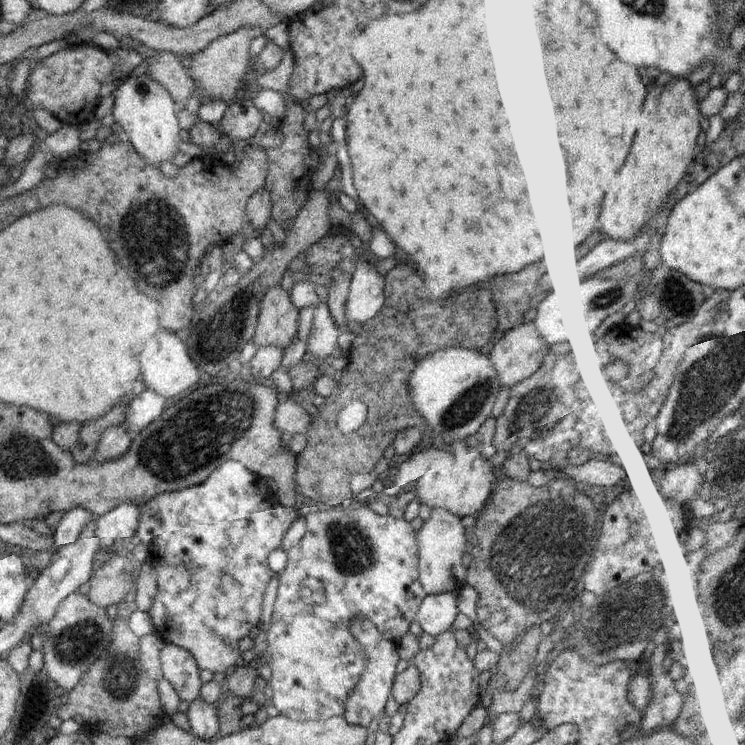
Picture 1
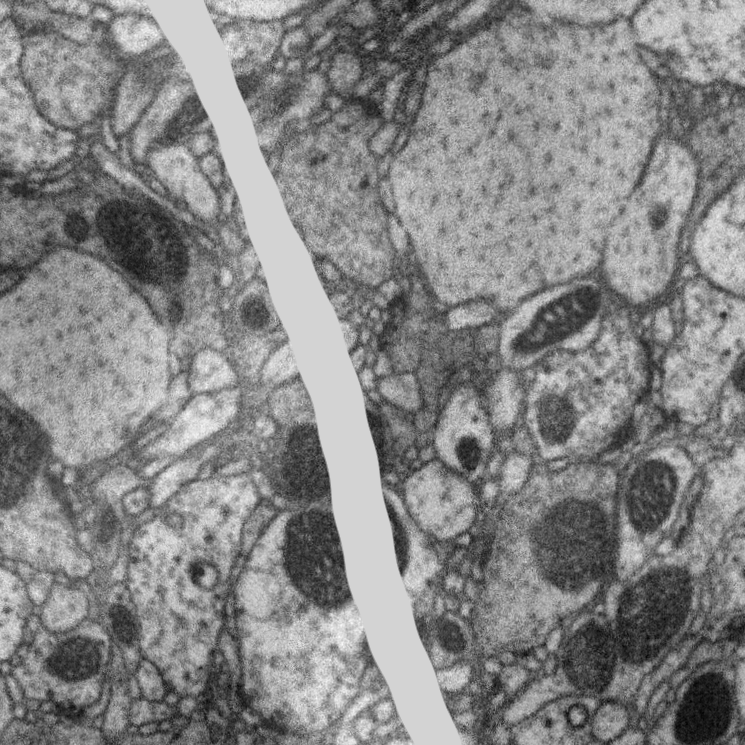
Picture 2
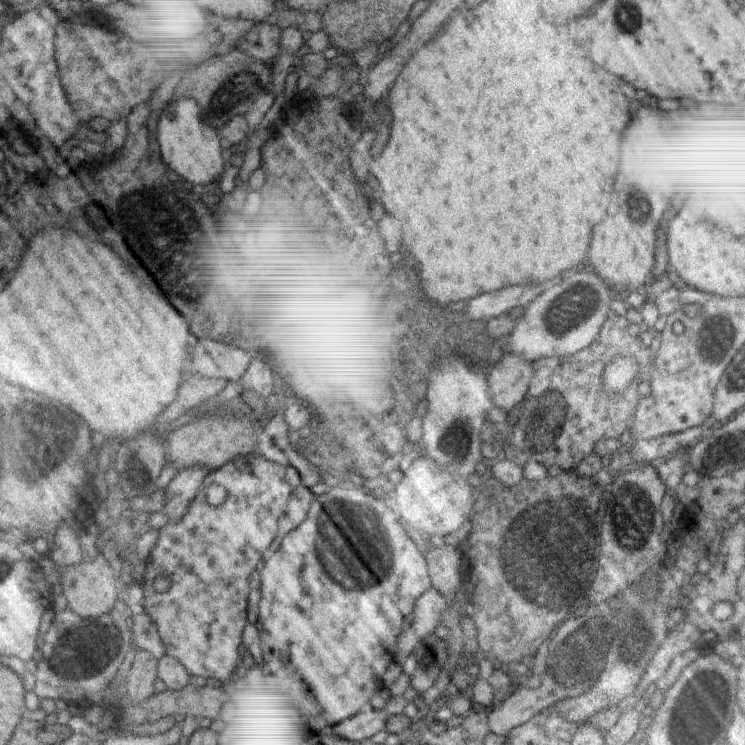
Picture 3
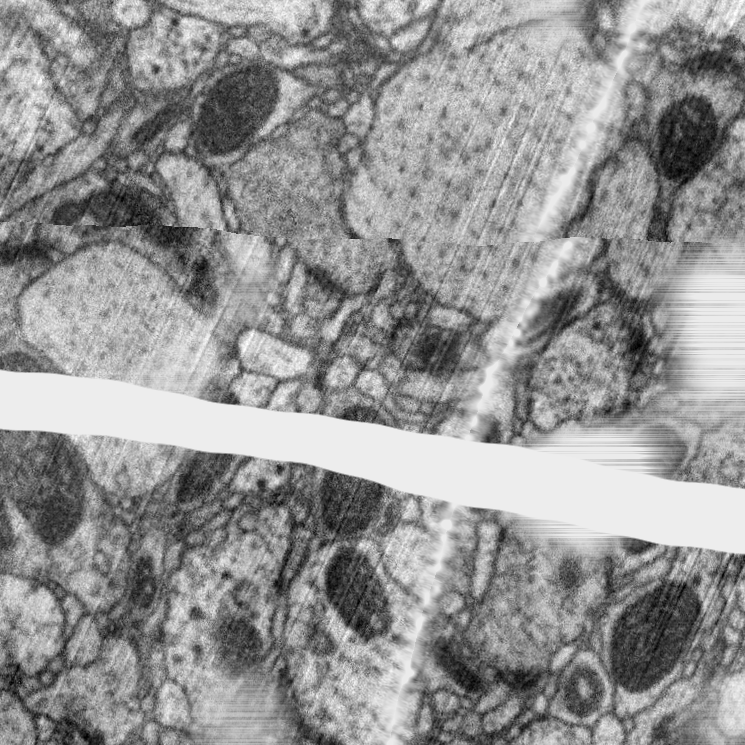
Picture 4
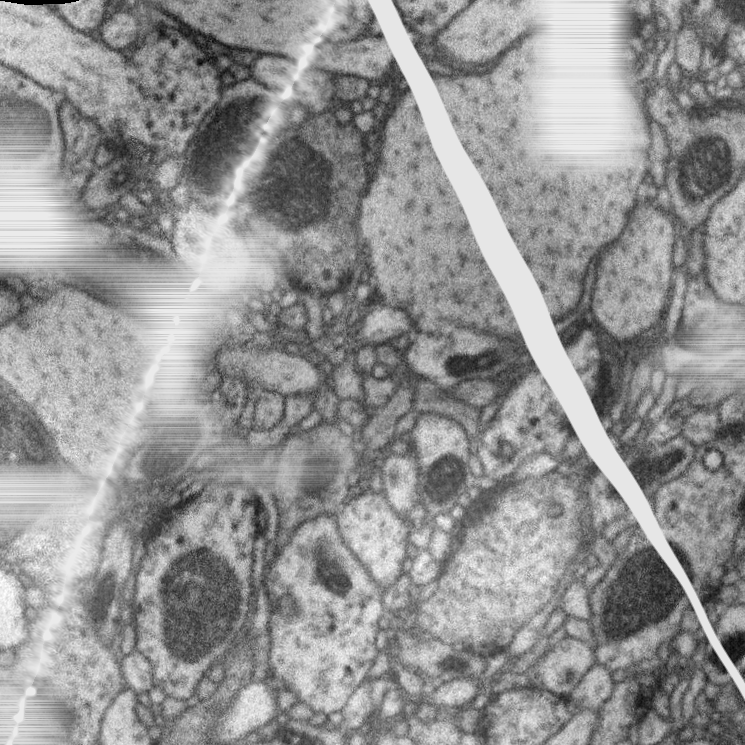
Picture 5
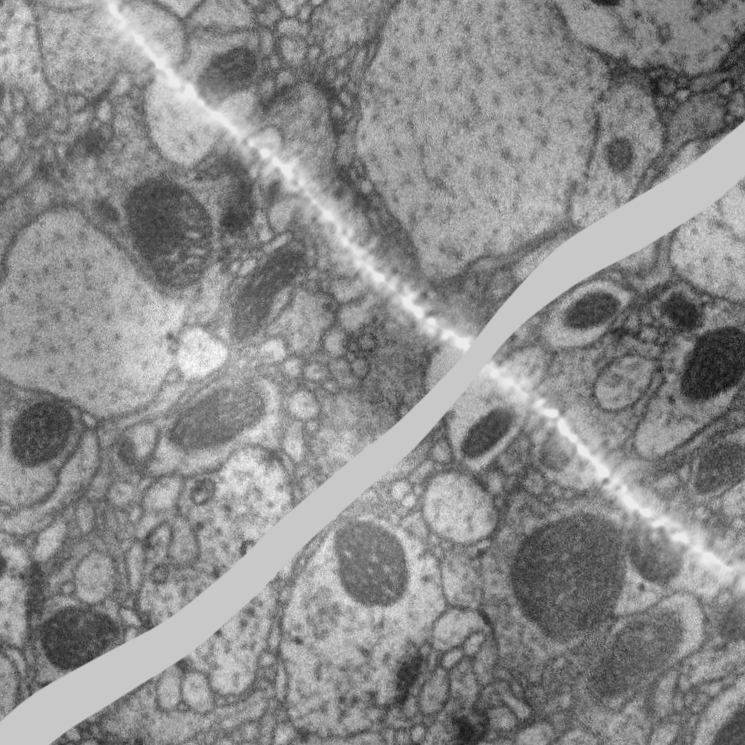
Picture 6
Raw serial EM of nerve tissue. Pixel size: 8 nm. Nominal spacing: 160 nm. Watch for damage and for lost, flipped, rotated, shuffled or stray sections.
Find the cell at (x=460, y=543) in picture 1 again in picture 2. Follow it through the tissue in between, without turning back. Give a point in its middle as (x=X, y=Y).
(x=456, y=679)

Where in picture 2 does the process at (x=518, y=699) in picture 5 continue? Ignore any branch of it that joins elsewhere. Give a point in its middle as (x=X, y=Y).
(x=543, y=741)

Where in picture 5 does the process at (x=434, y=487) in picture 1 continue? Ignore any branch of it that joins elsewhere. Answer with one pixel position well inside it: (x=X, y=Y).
(x=372, y=530)

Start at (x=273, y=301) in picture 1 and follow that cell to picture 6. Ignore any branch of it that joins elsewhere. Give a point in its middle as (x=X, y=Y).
(x=312, y=312)

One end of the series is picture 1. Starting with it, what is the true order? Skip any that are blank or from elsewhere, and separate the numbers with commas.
1, 6, 3, 2, 4, 5

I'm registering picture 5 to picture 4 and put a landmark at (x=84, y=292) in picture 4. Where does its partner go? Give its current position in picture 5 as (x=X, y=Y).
(x=48, y=325)

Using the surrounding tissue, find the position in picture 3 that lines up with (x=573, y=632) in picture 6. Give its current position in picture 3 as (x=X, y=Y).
(x=551, y=609)

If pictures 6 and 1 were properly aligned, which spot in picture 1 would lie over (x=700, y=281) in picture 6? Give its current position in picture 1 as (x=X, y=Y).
(x=690, y=272)

